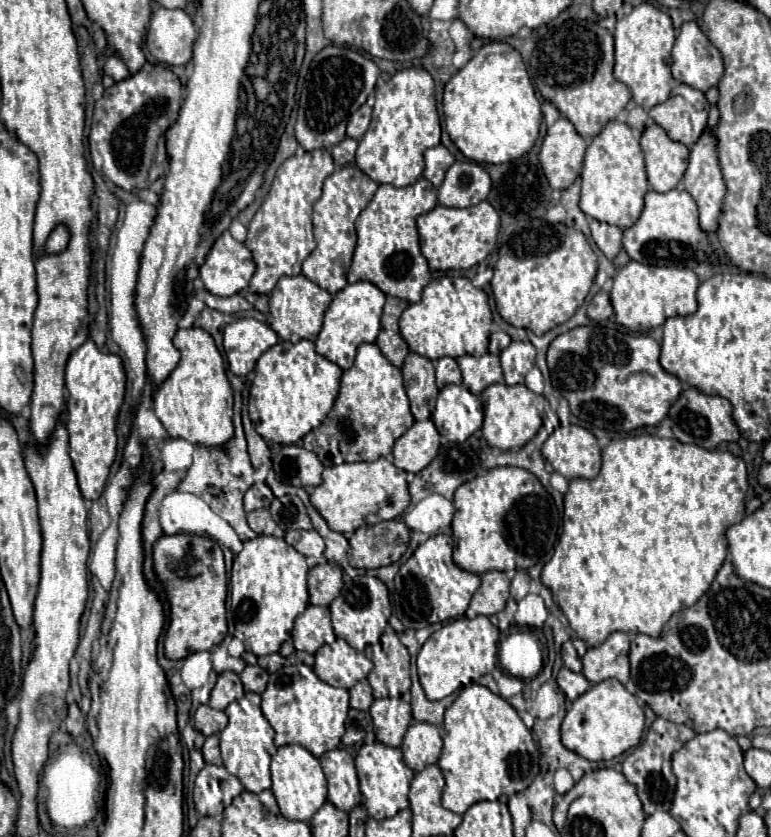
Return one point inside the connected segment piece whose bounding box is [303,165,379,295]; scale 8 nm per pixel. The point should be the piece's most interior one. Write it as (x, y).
(347, 192)

